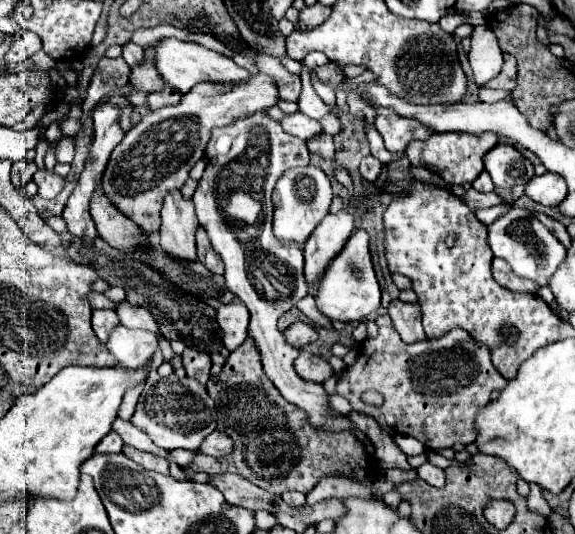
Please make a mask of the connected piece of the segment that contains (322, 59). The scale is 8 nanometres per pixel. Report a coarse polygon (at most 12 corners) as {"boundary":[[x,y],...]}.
{"boundary":[[311,52],[303,58],[311,76],[317,66],[327,64],[329,58],[321,52]]}

